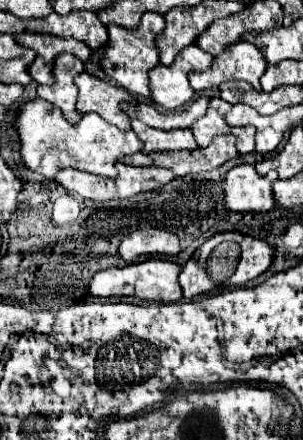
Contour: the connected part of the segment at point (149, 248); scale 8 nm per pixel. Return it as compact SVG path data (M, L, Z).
M151 226L136 229L119 247L119 255L129 263L137 263L149 257L175 257L179 251L179 239L173 233Z

